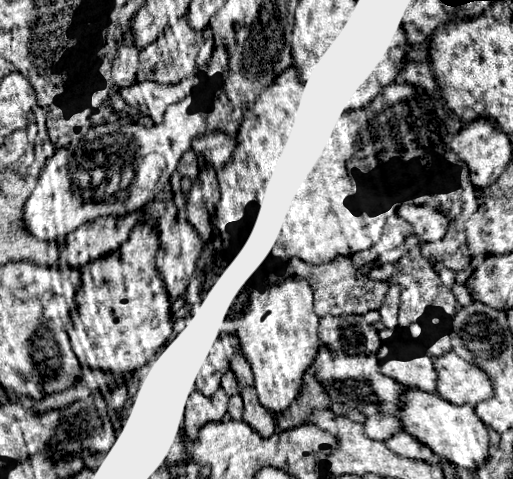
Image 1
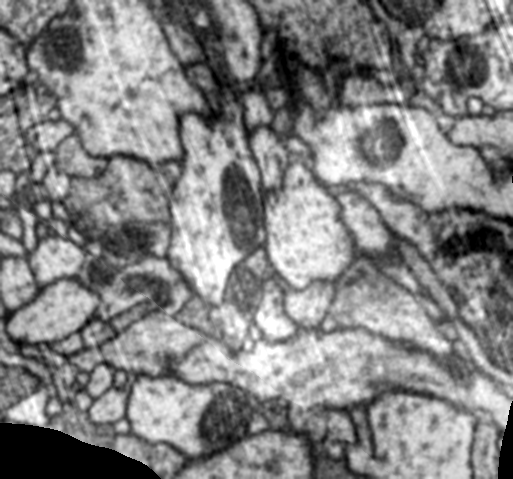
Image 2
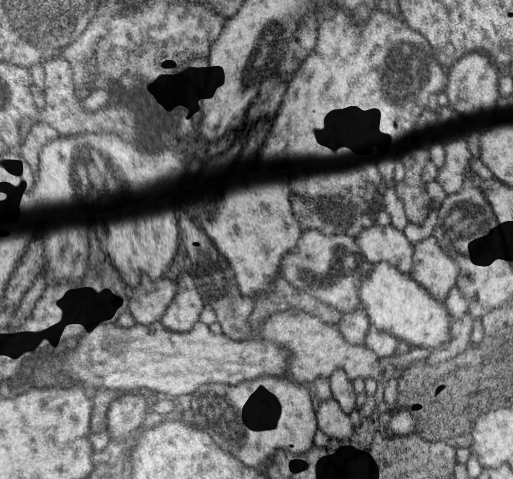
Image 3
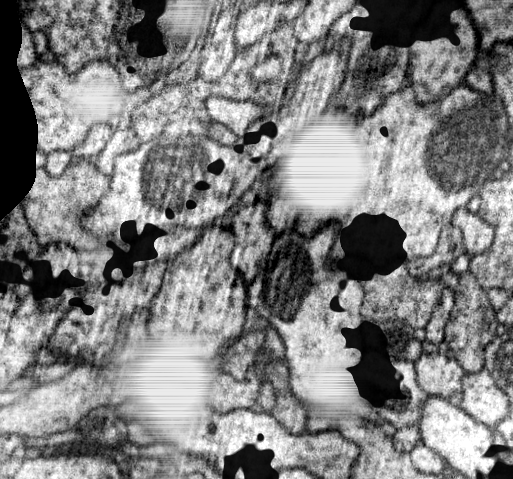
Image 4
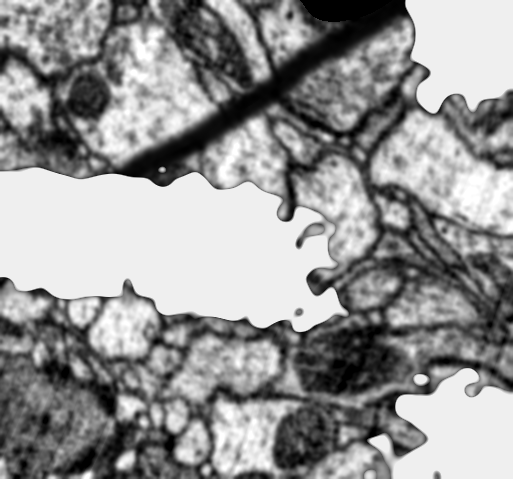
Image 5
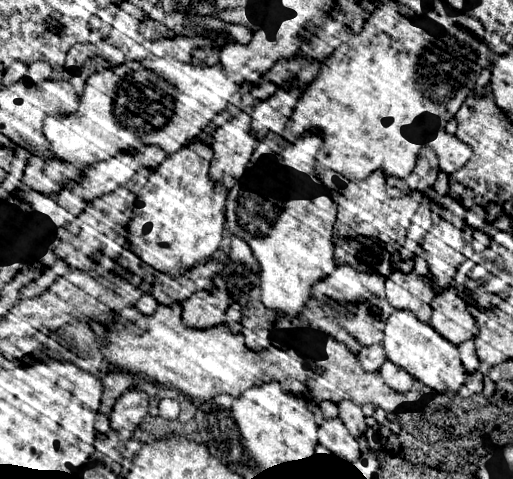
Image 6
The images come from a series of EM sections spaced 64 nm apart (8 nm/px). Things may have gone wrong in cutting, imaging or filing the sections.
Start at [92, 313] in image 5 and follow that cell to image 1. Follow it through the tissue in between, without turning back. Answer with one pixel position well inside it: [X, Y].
[461, 382]

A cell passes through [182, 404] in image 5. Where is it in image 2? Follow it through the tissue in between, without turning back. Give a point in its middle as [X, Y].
[100, 378]

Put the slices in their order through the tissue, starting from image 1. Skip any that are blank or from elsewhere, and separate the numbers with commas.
1, 4, 6, 3, 2, 5

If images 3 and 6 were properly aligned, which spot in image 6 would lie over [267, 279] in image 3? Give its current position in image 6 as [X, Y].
[291, 290]

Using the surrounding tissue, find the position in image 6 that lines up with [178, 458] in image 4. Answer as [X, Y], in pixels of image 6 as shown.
[151, 376]

